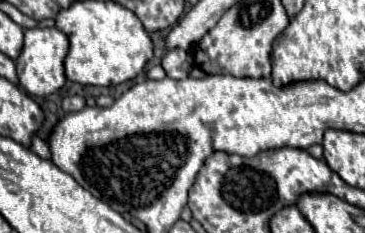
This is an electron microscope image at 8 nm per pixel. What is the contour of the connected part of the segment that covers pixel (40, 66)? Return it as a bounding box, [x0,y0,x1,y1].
[16,28,68,96]

